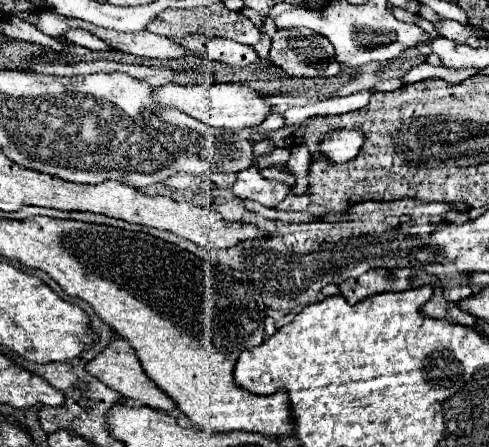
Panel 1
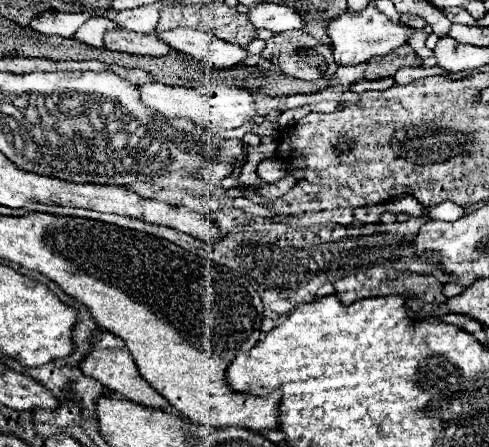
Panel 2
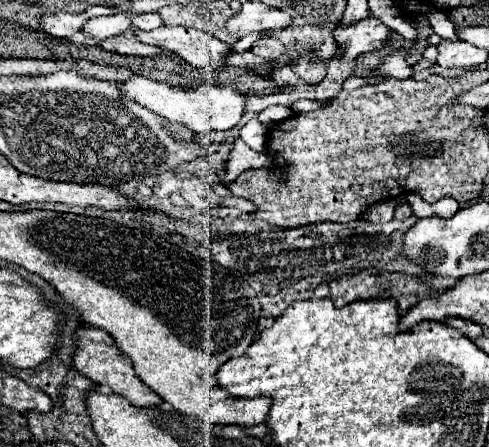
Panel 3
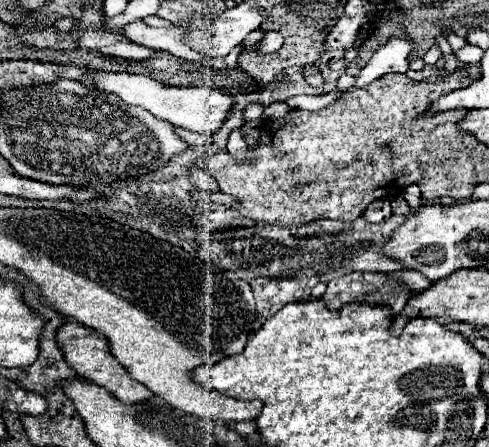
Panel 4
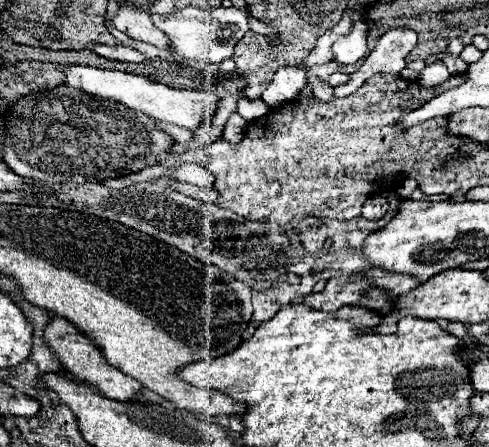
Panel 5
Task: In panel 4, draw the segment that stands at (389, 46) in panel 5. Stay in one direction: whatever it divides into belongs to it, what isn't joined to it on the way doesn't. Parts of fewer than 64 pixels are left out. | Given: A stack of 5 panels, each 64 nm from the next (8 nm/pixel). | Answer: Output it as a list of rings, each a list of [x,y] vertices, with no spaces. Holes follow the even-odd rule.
[[[392,36],[386,44],[382,44],[370,62],[356,76],[356,86],[370,84],[372,80],[390,74],[390,72],[406,72],[408,70],[408,54],[412,50],[412,40],[408,36]],[[340,90],[332,91],[323,96],[299,95],[287,101],[291,109],[302,109],[309,111],[320,110],[340,98],[344,94]]]

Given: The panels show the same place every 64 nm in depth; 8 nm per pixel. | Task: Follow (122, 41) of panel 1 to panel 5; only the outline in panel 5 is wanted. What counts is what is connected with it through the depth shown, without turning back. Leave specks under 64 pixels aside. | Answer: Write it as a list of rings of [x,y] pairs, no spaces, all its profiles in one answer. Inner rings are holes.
[[[96,46],[94,52],[102,58],[108,60],[118,60],[118,62],[144,62],[144,54],[134,50],[134,48],[126,48],[126,46]]]

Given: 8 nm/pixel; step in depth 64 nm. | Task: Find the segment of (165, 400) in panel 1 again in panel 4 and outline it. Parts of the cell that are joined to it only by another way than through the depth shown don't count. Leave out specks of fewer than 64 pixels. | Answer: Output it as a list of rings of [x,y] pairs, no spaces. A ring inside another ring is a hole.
[[[64,322],[58,332],[56,332],[56,342],[60,344],[62,352],[64,352],[64,360],[66,364],[80,376],[80,378],[86,378],[102,388],[106,388],[112,396],[116,396],[118,400],[122,400],[124,404],[136,404],[136,402],[142,402],[142,400],[148,400],[152,398],[152,392],[130,378],[130,374],[126,372],[124,366],[120,366],[110,350],[108,350],[108,344],[106,344],[106,338],[102,334],[98,334],[96,330],[90,330],[90,328],[84,328],[80,326],[78,322]]]

